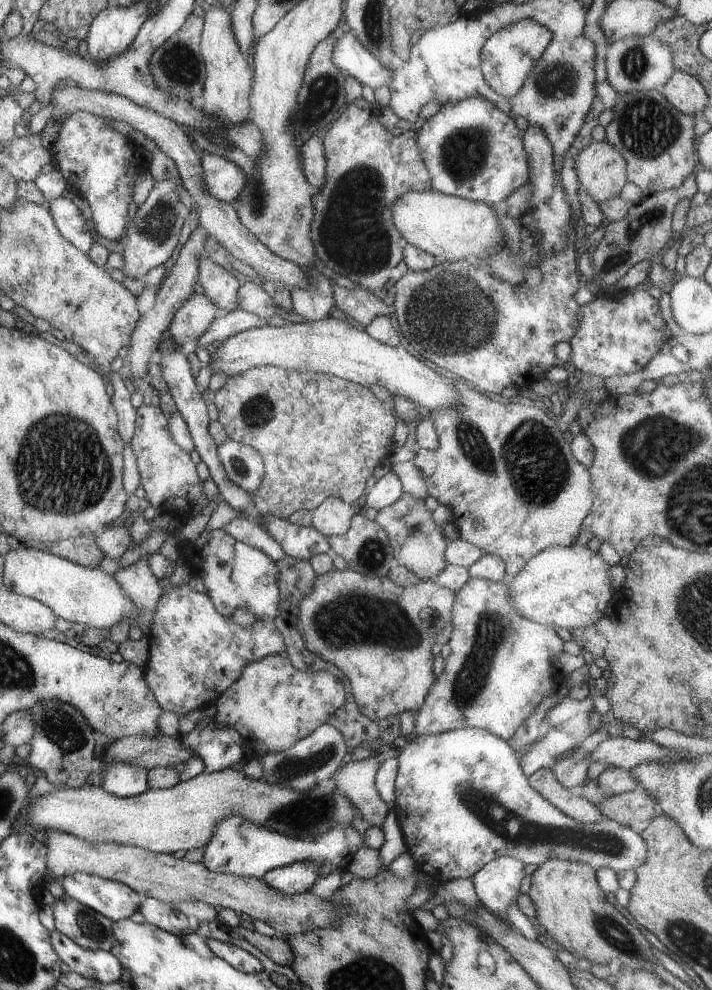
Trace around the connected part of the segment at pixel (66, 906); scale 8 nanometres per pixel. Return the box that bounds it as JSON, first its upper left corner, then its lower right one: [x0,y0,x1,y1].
[52,896,113,951]

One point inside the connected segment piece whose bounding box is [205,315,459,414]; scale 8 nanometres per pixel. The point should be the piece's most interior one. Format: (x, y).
(328, 346)

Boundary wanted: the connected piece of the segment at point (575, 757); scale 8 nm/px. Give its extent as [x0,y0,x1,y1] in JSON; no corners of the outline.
[552,728,610,789]

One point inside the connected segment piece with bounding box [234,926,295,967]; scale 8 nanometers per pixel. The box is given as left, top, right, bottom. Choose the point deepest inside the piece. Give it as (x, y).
(277, 948)

